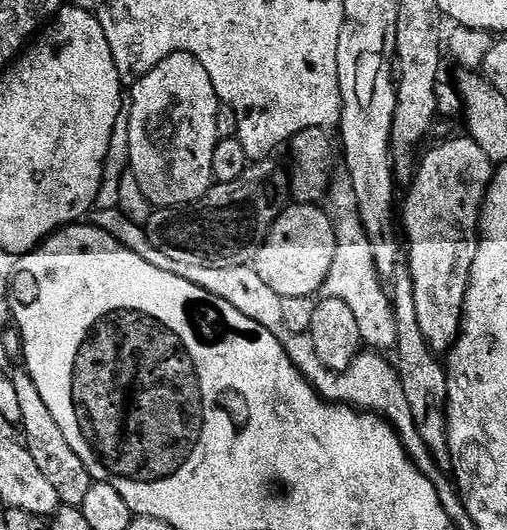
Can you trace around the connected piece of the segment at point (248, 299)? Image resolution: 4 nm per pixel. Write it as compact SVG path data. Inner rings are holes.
M118 207L100 208L89 213L89 223L112 234L112 238L116 242L120 242L128 250L140 254L140 258L144 258L144 262L148 262L160 270L168 270L168 274L176 274L180 278L208 290L208 294L216 294L216 298L224 298L224 302L232 302L232 306L236 306L236 310L240 310L240 314L248 314L248 318L252 318L252 322L260 322L260 326L272 330L272 334L276 334L276 338L284 346L288 358L292 358L292 362L298 367L304 379L317 390L323 400L335 404L349 404L359 410L376 412L380 416L385 416L398 431L402 445L406 447L406 453L414 461L415 466L431 482L439 479L437 477L439 465L424 442L424 438L418 433L412 409L408 406L408 397L404 394L404 386L400 382L400 374L389 359L386 361L378 352L362 350L346 370L339 373L331 372L316 354L309 332L288 330L288 326L280 318L282 296L276 294L276 290L272 290L272 286L267 286L264 283L264 278L260 278L260 274L254 267L213 268L196 266L189 262L176 262L173 258L168 258L168 254L156 250L156 246L152 246L152 242L146 236L145 227L132 222Z

